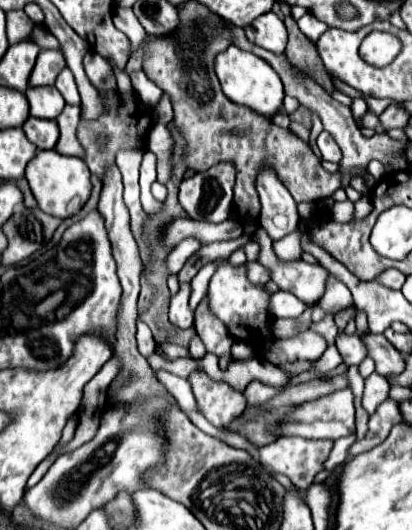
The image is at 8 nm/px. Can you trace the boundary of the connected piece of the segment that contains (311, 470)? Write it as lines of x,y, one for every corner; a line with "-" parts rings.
280,437
276,443
270,443
260,449
260,463
270,467
274,473
286,475
298,489
308,489
316,475
324,469
324,463
332,451
332,441
316,441
304,437

